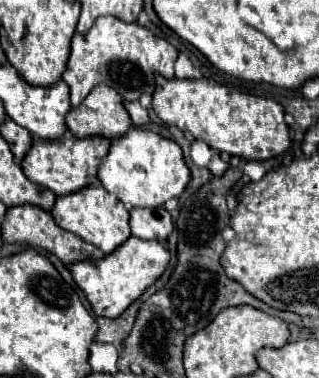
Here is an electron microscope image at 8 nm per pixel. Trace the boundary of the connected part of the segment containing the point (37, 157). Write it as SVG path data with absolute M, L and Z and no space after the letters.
M65 135L59 141L35 141L21 167L33 183L47 187L55 195L71 195L73 191L81 191L97 181L97 169L109 155L109 147L111 141L105 137L77 139L73 135Z

